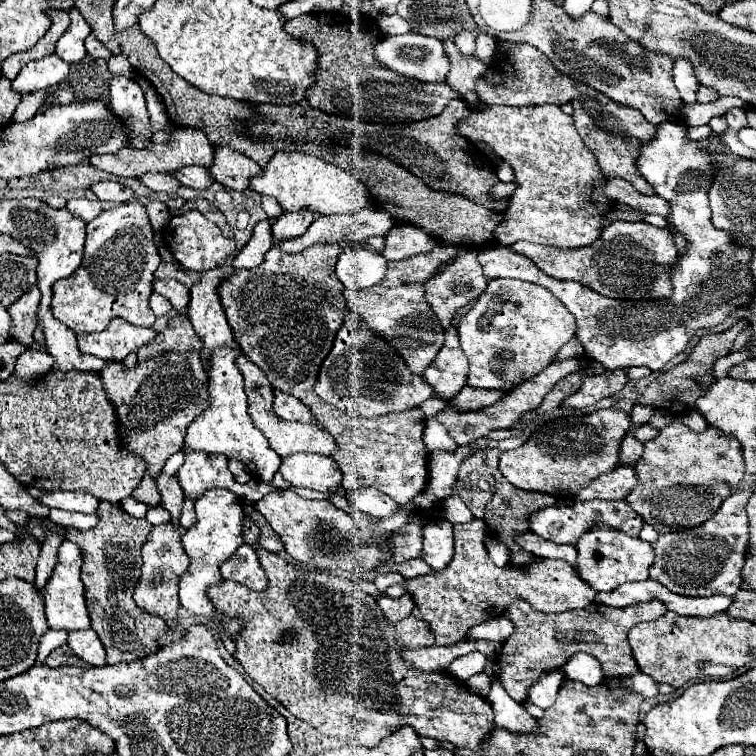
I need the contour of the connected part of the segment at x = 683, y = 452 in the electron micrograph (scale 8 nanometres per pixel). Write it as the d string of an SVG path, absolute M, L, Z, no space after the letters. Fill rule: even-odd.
M673 421L659 435L645 443L645 451L641 459L635 463L637 487L627 495L627 503L645 519L645 523L653 525L657 533L671 533L679 529L691 529L703 525L711 515L717 513L723 499L727 499L743 479L743 455L741 445L731 437L719 433L719 429L707 427L703 433L691 431L681 421Z

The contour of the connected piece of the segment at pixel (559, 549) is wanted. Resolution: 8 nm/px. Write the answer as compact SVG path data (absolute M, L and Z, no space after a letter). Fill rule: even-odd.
M527 531L523 535L517 537L517 543L537 555L537 557L547 557L547 559L563 559L563 561L569 561L569 565L575 569L575 561L577 561L577 553L575 553L575 547L573 545L559 545L559 543L553 543L553 541L543 541L543 537Z

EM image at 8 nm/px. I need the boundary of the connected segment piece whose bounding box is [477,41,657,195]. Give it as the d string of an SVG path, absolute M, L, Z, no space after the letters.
M497 43L497 55L493 61L495 69L503 71L503 85L489 85L483 77L477 81L479 99L485 105L545 105L545 103L571 103L575 107L573 121L585 145L597 157L599 167L605 179L621 177L629 181L641 195L655 195L651 185L639 177L635 169L635 157L639 157L639 149L651 141L657 133L657 127L651 125L643 113L617 105L609 101L603 93L591 89L589 85L575 81L563 73L559 73L545 53L527 45L527 43Z

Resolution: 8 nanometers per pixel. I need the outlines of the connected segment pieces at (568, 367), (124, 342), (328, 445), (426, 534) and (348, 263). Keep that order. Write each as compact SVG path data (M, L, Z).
M567 359L567 361L553 361L551 365L547 365L539 375L535 375L531 381L525 381L523 385L517 385L513 389L513 393L507 393L501 401L493 403L491 407L485 407L485 409L479 409L475 413L455 413L455 409L443 409L443 413L439 413L439 417L435 417L441 425L447 427L447 431L451 433L451 439L457 443L457 445L469 445L473 441L477 441L479 437L485 437L487 433L491 431L497 431L497 429L513 429L521 423L521 417L527 413L527 411L533 411L541 405L543 397L549 393L549 389L559 381L563 379L565 375L569 373L575 373L581 369L581 361L579 359Z
M111 321L101 333L79 335L79 349L83 353L101 357L105 361L123 361L129 353L137 353L157 337L153 327L127 325L127 321Z
M243 353L237 355L235 359L235 365L237 369L241 371L241 375L245 377L245 393L249 397L249 415L253 419L253 423L263 431L263 435L267 437L269 445L273 451L277 451L277 455L281 457L287 457L287 455L293 455L293 453L319 453L319 455L331 455L335 449L337 449L337 443L335 439L323 431L323 429L317 429L313 425L305 425L305 423L295 423L295 421L283 421L281 417L275 415L273 411L273 389L267 381L267 377L263 377L263 371L253 363L253 361L247 361L247 357L243 357Z
M433 519L423 527L423 551L421 557L433 567L443 569L455 555L453 525L447 519Z
M349 249L339 255L337 277L347 289L365 289L379 285L387 273L387 259L367 249Z

